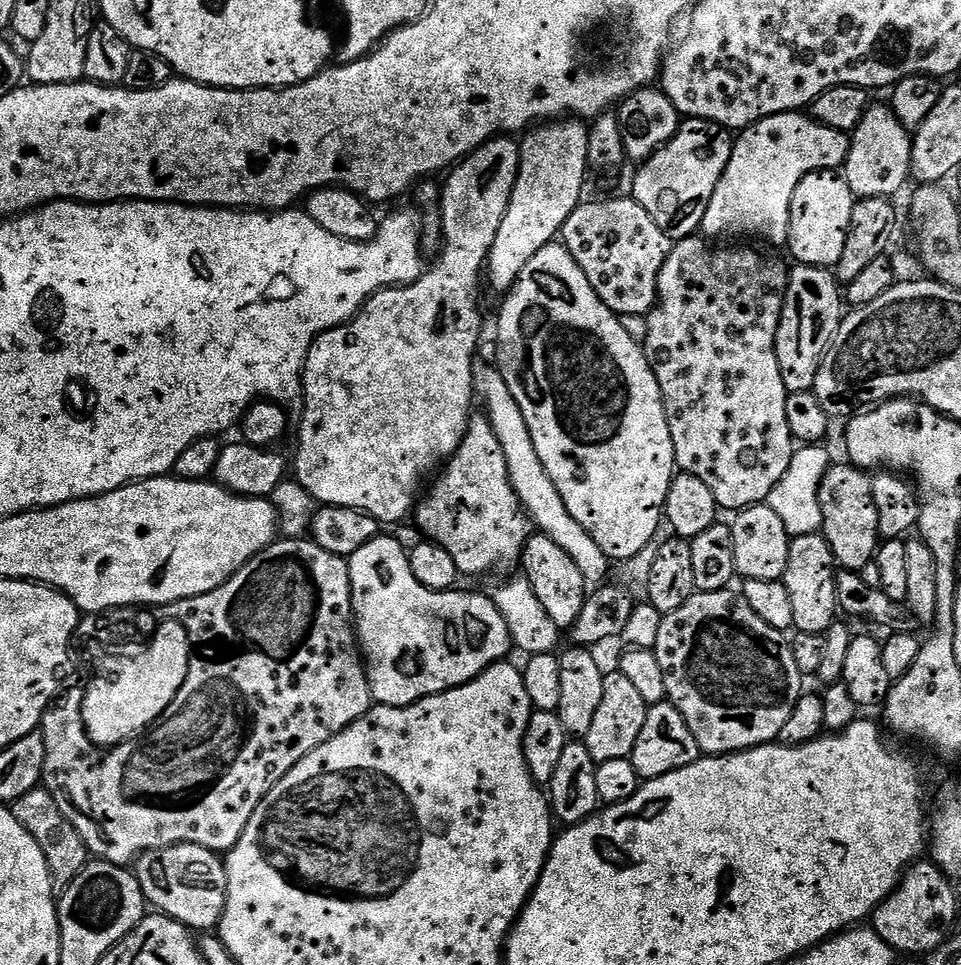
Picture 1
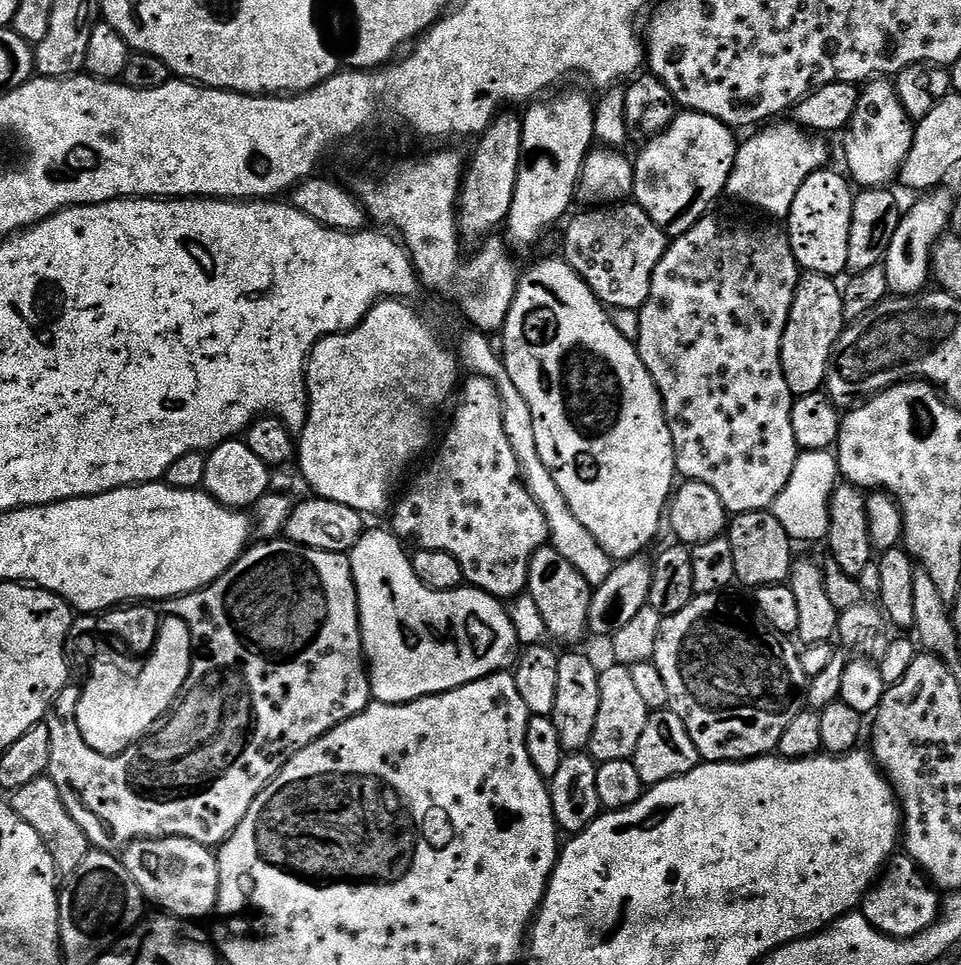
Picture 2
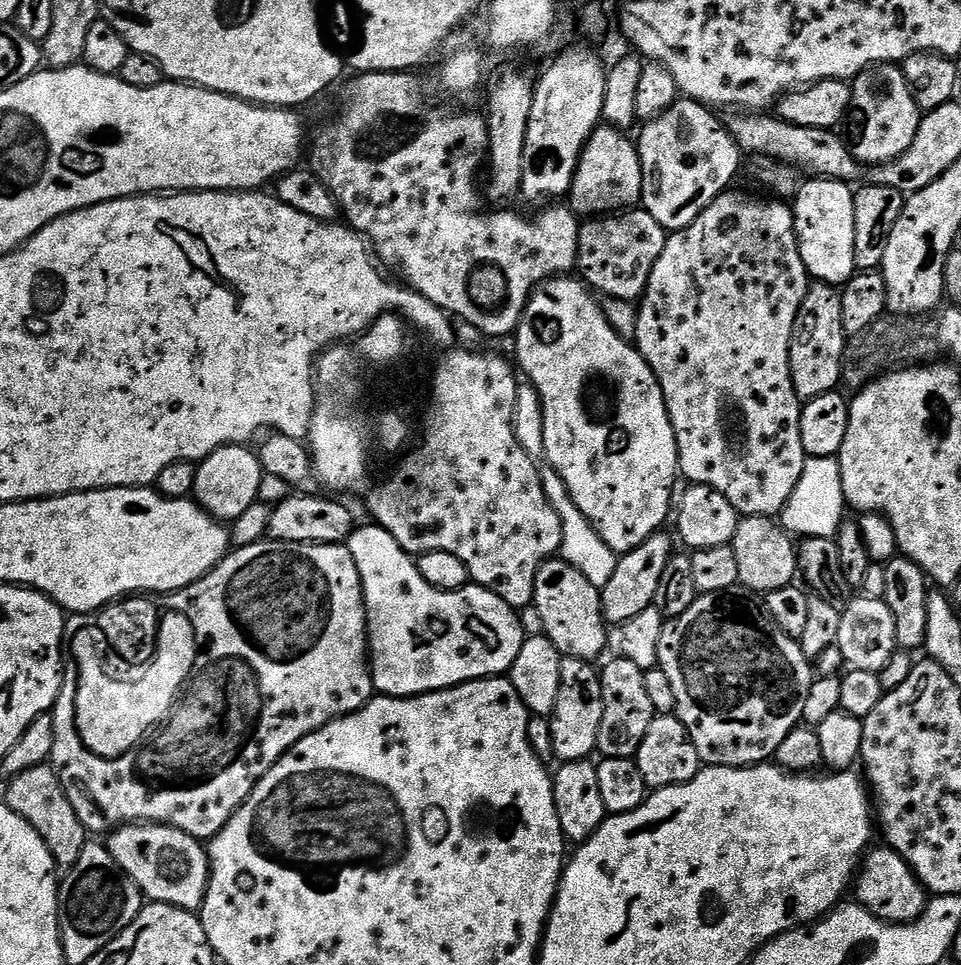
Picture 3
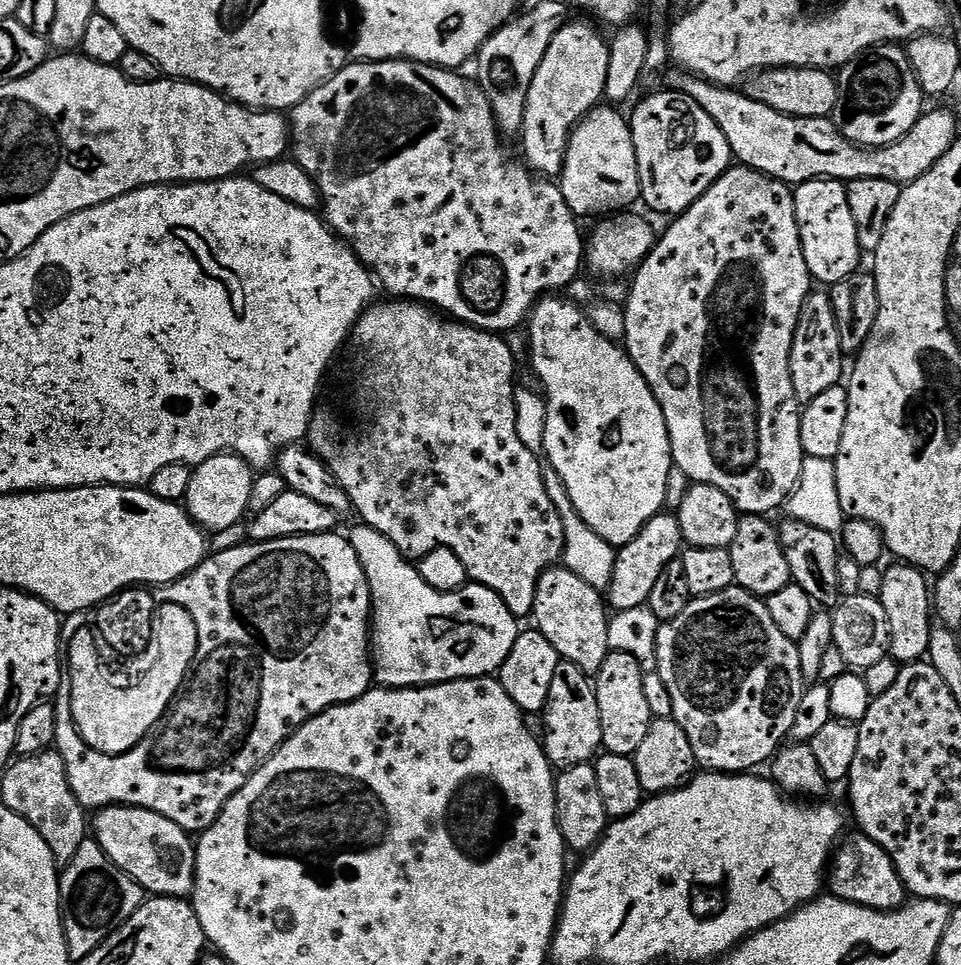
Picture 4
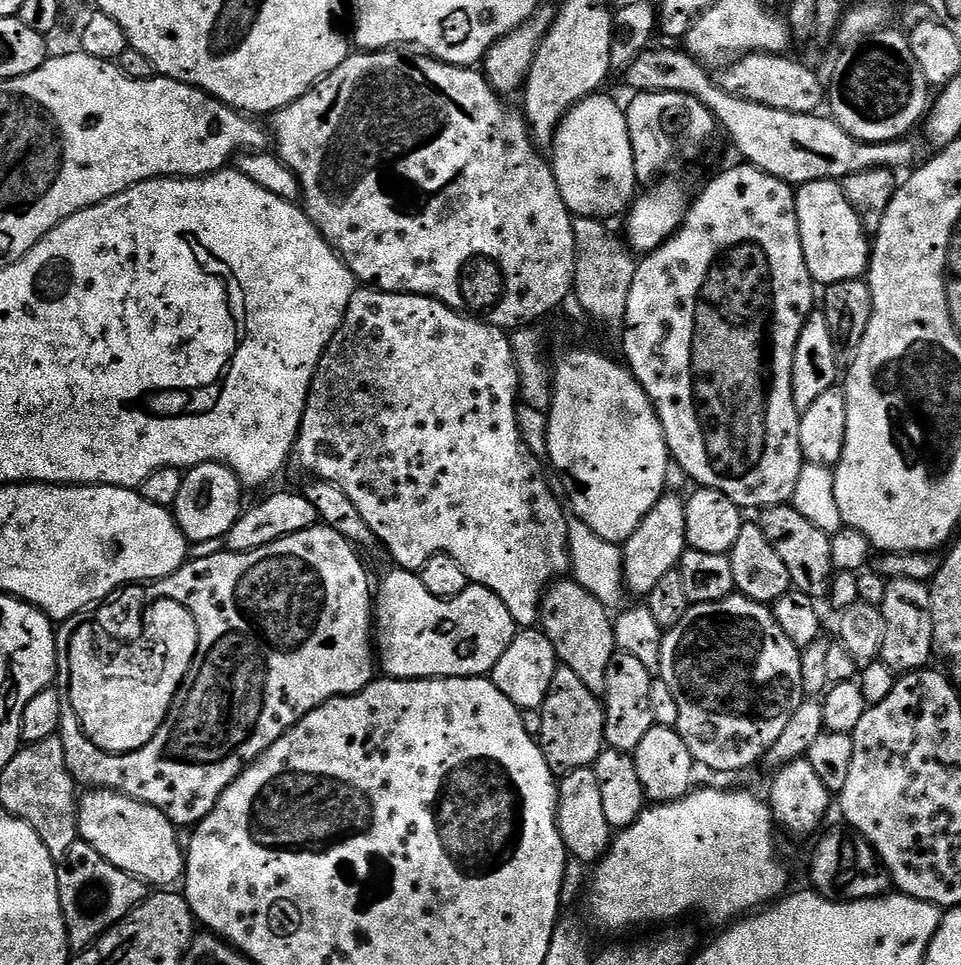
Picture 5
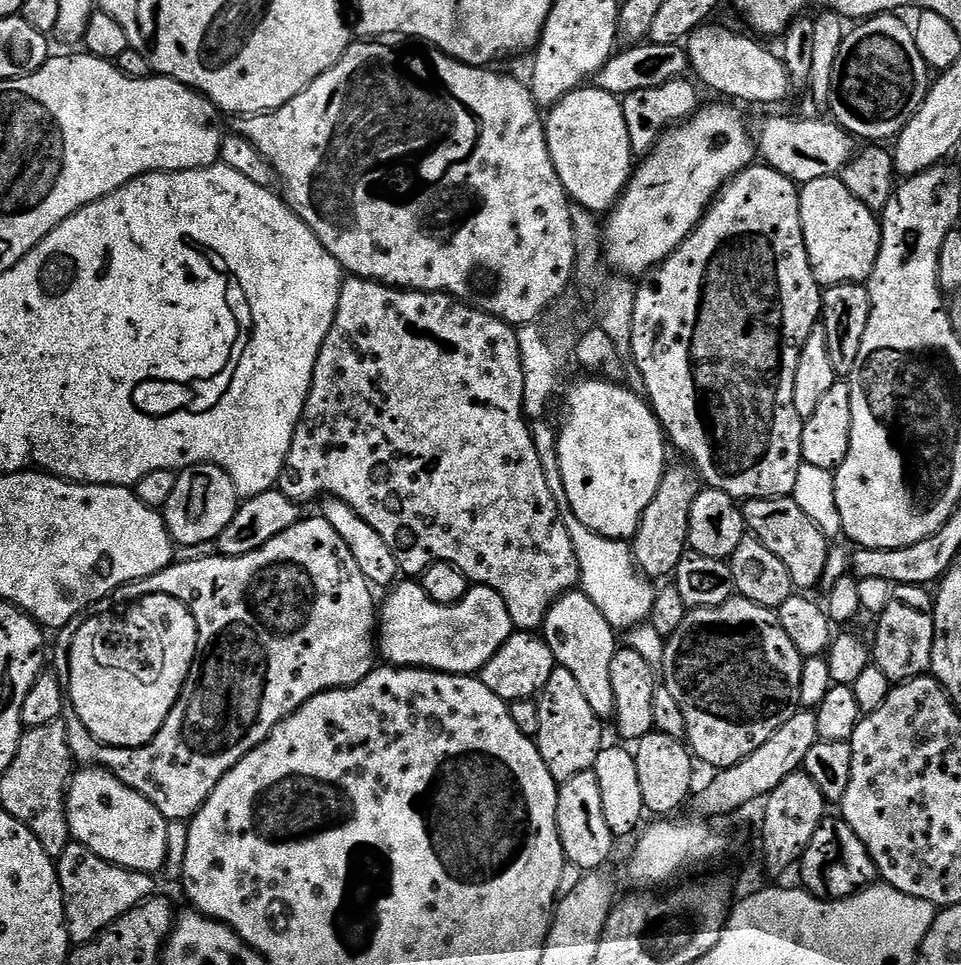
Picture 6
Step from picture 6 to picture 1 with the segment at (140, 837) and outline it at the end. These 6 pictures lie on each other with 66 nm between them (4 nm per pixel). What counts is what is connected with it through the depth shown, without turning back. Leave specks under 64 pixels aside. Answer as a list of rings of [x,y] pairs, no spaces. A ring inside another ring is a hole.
[[[179,844],[162,850],[145,852],[134,864],[134,875],[144,892],[144,899],[153,909],[159,910],[171,920],[177,920],[189,930],[212,930],[219,925],[224,907],[228,901],[228,869],[225,861],[219,855],[202,846],[193,844]]]

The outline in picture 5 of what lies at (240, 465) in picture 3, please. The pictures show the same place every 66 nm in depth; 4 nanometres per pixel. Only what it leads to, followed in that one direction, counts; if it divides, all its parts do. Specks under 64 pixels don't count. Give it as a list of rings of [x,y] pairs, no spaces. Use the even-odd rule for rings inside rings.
[[[196,464],[184,472],[182,490],[174,506],[176,524],[193,545],[208,544],[211,540],[223,541],[240,517],[242,485],[236,473],[225,464]]]

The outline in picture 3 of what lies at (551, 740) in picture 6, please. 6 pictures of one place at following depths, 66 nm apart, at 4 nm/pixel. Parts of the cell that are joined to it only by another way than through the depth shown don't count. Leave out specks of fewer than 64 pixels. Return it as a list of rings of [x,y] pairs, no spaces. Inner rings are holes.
[[[563,657],[558,698],[548,720],[553,757],[560,762],[589,759],[596,752],[598,722],[602,722],[602,686],[597,665],[582,658]]]

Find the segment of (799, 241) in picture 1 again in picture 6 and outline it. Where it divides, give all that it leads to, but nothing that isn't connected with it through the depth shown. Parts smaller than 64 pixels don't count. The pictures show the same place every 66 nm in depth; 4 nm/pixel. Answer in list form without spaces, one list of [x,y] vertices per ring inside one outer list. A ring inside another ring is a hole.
[[[839,176],[814,178],[800,188],[802,234],[814,278],[821,286],[864,284],[880,253],[880,220],[858,202]]]

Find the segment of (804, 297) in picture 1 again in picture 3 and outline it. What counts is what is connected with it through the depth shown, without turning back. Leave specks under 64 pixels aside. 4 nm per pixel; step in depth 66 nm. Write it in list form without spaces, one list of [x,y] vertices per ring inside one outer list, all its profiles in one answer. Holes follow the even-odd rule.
[[[809,283],[806,298],[802,298],[802,306],[794,318],[790,338],[790,374],[801,401],[818,398],[841,383],[845,347],[846,333],[842,326],[839,291],[831,284]]]

